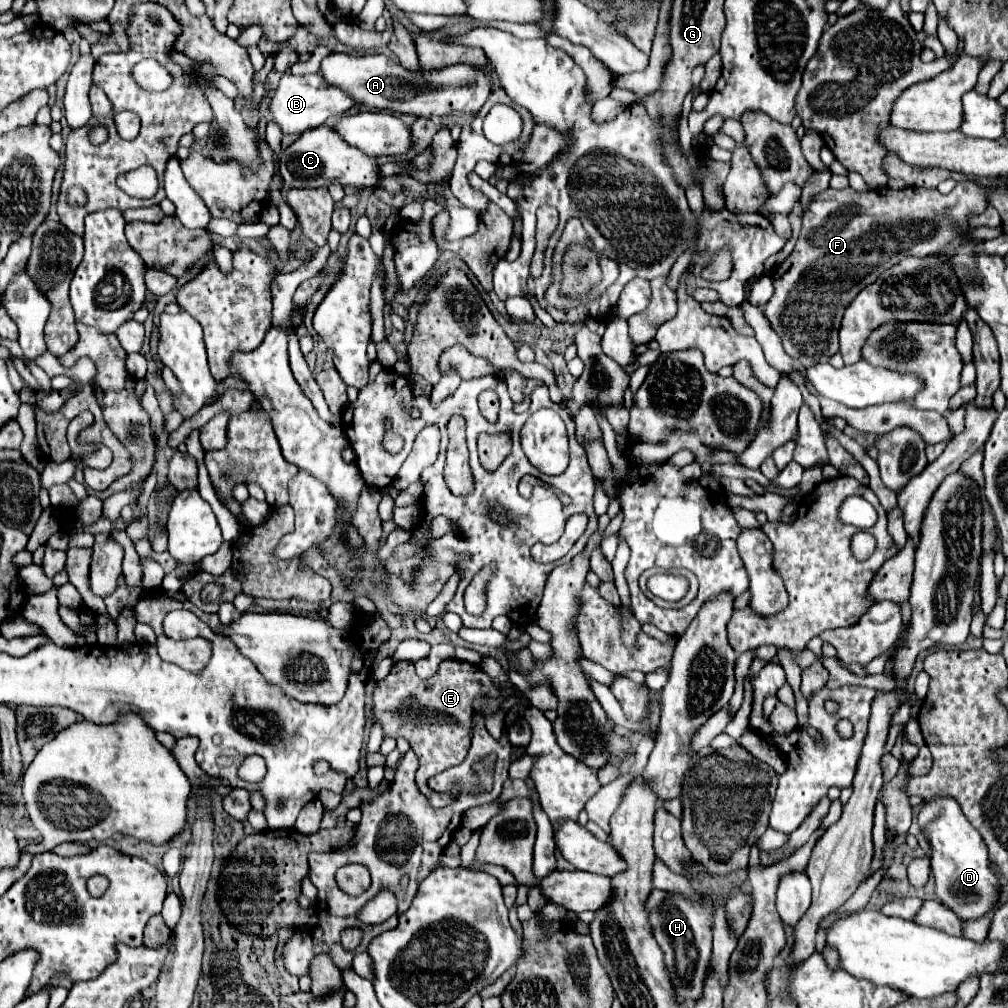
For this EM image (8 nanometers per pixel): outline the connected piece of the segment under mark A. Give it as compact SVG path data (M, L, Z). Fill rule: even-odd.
M328 54L320 64L320 76L332 88L348 92L356 104L364 104L376 110L396 110L414 116L426 116L434 124L446 128L470 124L492 88L482 70L466 64L456 64L436 72L408 72L404 66L382 54Z

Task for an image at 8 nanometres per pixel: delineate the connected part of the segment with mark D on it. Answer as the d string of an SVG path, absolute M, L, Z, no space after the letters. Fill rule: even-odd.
M950 796L924 800L918 814L918 824L930 842L936 896L942 900L942 904L952 908L962 920L976 920L992 912L998 900L1000 882L988 862L988 852L982 836L962 814L960 804L956 804L956 800Z

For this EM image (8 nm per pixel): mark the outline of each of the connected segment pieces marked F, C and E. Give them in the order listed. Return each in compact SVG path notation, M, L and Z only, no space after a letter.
M962 180L956 184L956 188L950 192L950 194L940 194L938 190L928 190L928 188L902 188L902 190L892 190L892 188L880 188L880 190L870 190L870 192L856 192L852 188L844 188L844 190L834 190L834 188L828 188L824 192L820 192L818 196L812 198L810 202L810 208L804 212L802 216L802 232L800 232L800 238L794 246L794 252L772 272L774 276L774 296L772 300L766 304L764 308L764 314L768 316L768 320L772 322L774 330L780 334L782 338L782 344L784 344L784 350L788 356L800 360L806 368L812 366L812 364L820 364L820 362L828 362L830 356L834 356L838 352L838 328L840 328L840 320L842 320L842 314L846 310L846 306L854 300L854 296L868 284L872 284L884 270L892 268L894 264L898 264L902 258L906 256L928 256L928 254L934 254L934 252L940 252L944 248L948 248L954 240L956 240L956 232L958 228L970 228L968 224L968 216L972 212L984 212L984 208L988 208L988 196L984 196L984 188L980 188L980 184L976 184L974 180Z
M328 124L302 132L300 138L282 152L280 172L284 178L284 186L288 188L330 186L330 182L334 180L338 180L342 186L368 188L368 186L378 186L380 182L376 158L370 158L360 150L352 148L350 144L346 144Z
M442 660L436 674L428 680L418 678L414 662L396 662L390 674L380 680L372 694L372 720L382 726L384 736L406 738L418 756L416 784L422 792L428 778L464 762L474 732L474 702L500 700L502 688L494 684L480 666L462 660Z

